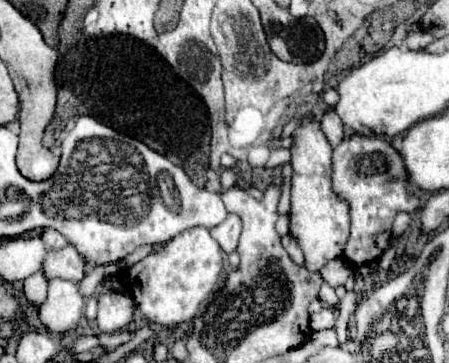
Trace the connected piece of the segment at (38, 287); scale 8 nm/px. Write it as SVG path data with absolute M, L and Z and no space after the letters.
M35 273L35 275L27 277L23 293L25 293L29 303L41 305L45 301L45 295L47 295L47 281L45 281L45 277L41 273Z

